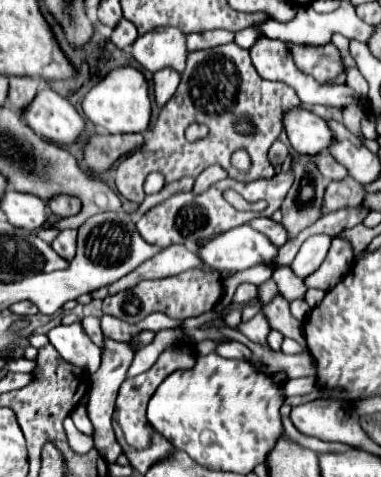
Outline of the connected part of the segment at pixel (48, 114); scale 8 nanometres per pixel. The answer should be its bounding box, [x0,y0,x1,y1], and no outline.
[22,86,84,144]

